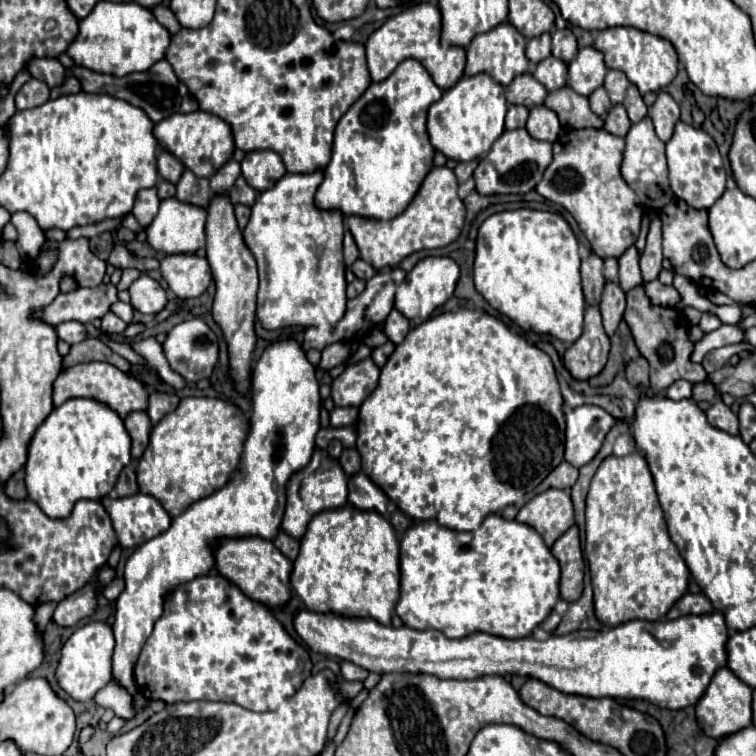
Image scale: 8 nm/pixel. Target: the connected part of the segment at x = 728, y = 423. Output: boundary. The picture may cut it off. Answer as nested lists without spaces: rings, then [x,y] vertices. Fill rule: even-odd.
[[[714,401],[712,407],[706,411],[706,415],[714,427],[718,427],[730,435],[738,435],[738,417],[722,401]]]

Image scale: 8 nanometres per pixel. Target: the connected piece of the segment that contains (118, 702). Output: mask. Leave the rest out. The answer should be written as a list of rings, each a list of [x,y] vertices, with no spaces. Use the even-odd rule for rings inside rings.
[[[114,677],[106,687],[102,687],[96,693],[94,701],[98,705],[102,705],[102,707],[110,707],[116,715],[120,715],[124,719],[132,719],[136,715],[134,713],[134,705],[132,705],[132,695],[126,693],[126,689],[122,689],[118,685],[118,681],[114,681]]]

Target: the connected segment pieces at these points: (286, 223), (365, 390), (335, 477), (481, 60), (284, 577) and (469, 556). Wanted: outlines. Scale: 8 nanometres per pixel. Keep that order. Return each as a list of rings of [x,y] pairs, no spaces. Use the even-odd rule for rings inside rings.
[[[286,173],[272,189],[258,193],[252,207],[250,221],[244,229],[244,241],[258,261],[260,289],[256,317],[266,329],[280,329],[288,325],[320,325],[336,323],[346,311],[346,279],[342,243],[345,232],[344,215],[338,209],[318,209],[314,205],[314,193],[322,183],[324,173]]]
[[[368,357],[350,363],[342,375],[332,381],[332,399],[336,407],[360,407],[362,401],[376,389],[380,369]]]
[[[316,447],[310,463],[304,469],[296,471],[286,485],[286,511],[284,511],[284,519],[282,519],[282,531],[300,539],[306,533],[308,521],[316,513],[320,513],[324,509],[336,509],[346,503],[346,497],[348,497],[346,485],[348,485],[348,475],[342,471],[338,459],[330,457],[326,451]]]
[[[500,23],[494,29],[480,33],[472,39],[472,43],[466,47],[468,61],[466,61],[466,75],[476,75],[476,73],[488,73],[494,81],[500,85],[508,85],[516,75],[522,75],[528,71],[528,59],[524,55],[526,49],[526,37],[514,29],[510,23]]]
[[[224,537],[220,545],[214,547],[214,559],[218,573],[238,585],[250,599],[270,607],[280,607],[290,599],[292,563],[272,545],[272,541],[262,537]]]
[[[496,513],[488,515],[478,529],[466,531],[466,533],[442,527],[442,525],[438,525],[438,521],[418,521],[418,523],[414,523],[404,533],[404,537],[400,541],[400,573],[402,573],[400,599],[398,599],[398,605],[396,605],[398,617],[404,621],[404,625],[408,625],[412,629],[436,629],[436,631],[442,631],[448,639],[460,639],[460,637],[466,637],[466,635],[472,635],[472,633],[478,633],[478,631],[490,633],[490,635],[496,635],[496,637],[506,637],[506,639],[522,639],[522,637],[530,635],[536,629],[536,625],[540,625],[548,617],[548,613],[554,609],[556,601],[560,599],[560,595],[558,595],[560,565],[554,559],[554,555],[550,553],[550,549],[544,545],[542,537],[530,525],[520,523],[520,521],[504,519],[502,515],[496,515]]]

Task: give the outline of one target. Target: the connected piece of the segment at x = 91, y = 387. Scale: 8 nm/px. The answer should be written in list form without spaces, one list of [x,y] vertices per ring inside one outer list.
[[[106,361],[78,363],[74,367],[66,367],[60,371],[60,375],[54,381],[54,405],[58,407],[72,397],[90,397],[102,401],[110,405],[120,417],[126,417],[132,411],[144,411],[148,407],[146,385],[134,373],[124,373]]]

